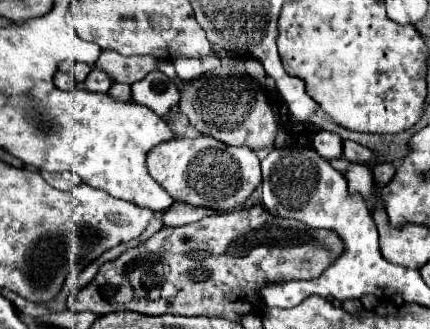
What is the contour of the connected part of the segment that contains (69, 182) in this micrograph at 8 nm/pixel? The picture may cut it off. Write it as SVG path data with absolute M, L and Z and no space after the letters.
M40 171L40 175L46 179L48 185L60 189L60 191L70 191L74 185L80 183L80 177L76 173L64 171L64 173L48 173L48 171Z

